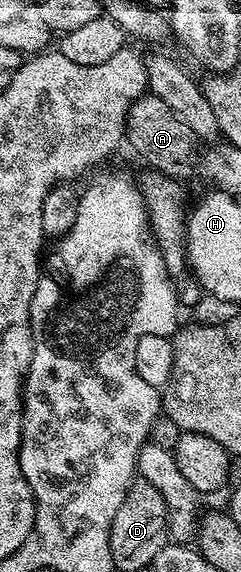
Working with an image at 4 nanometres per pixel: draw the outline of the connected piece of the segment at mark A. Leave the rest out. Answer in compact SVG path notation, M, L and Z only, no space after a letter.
M146 93L133 100L125 118L125 139L133 146L134 153L149 166L146 168L160 175L186 181L198 170L198 156L193 156L193 150L199 146L198 140L191 129L187 129L187 125L183 125L183 121L179 121L179 117L175 117L175 113L171 113L171 109L157 95Z

